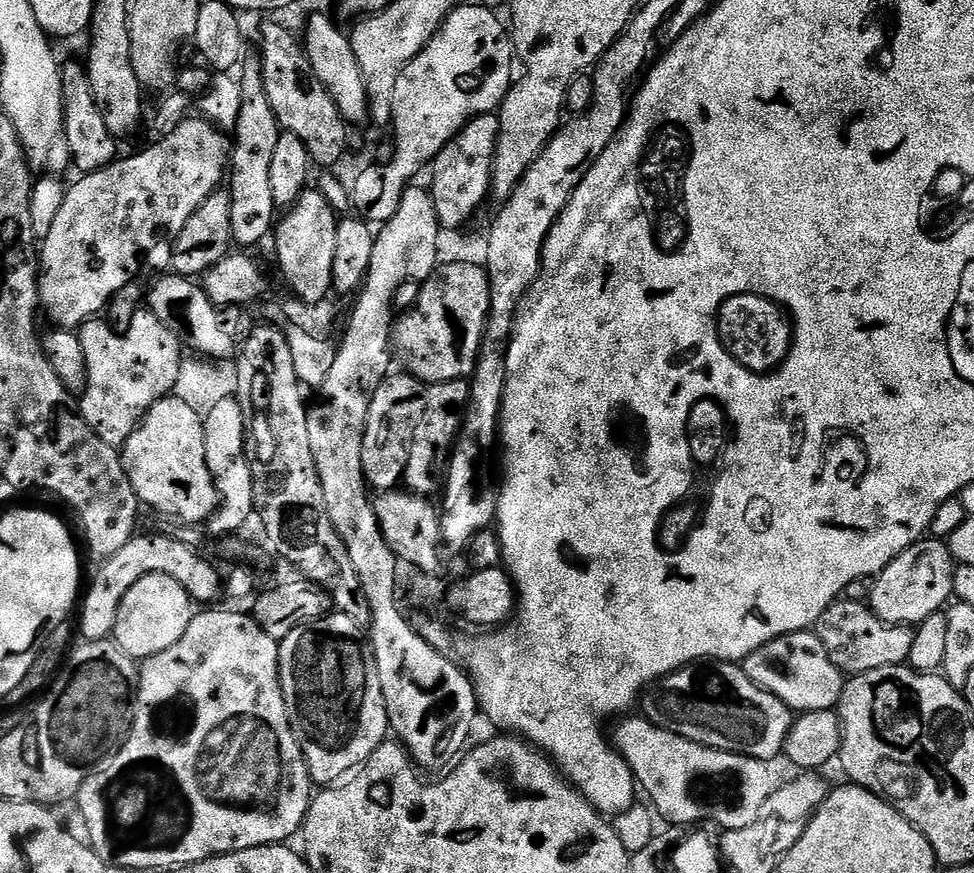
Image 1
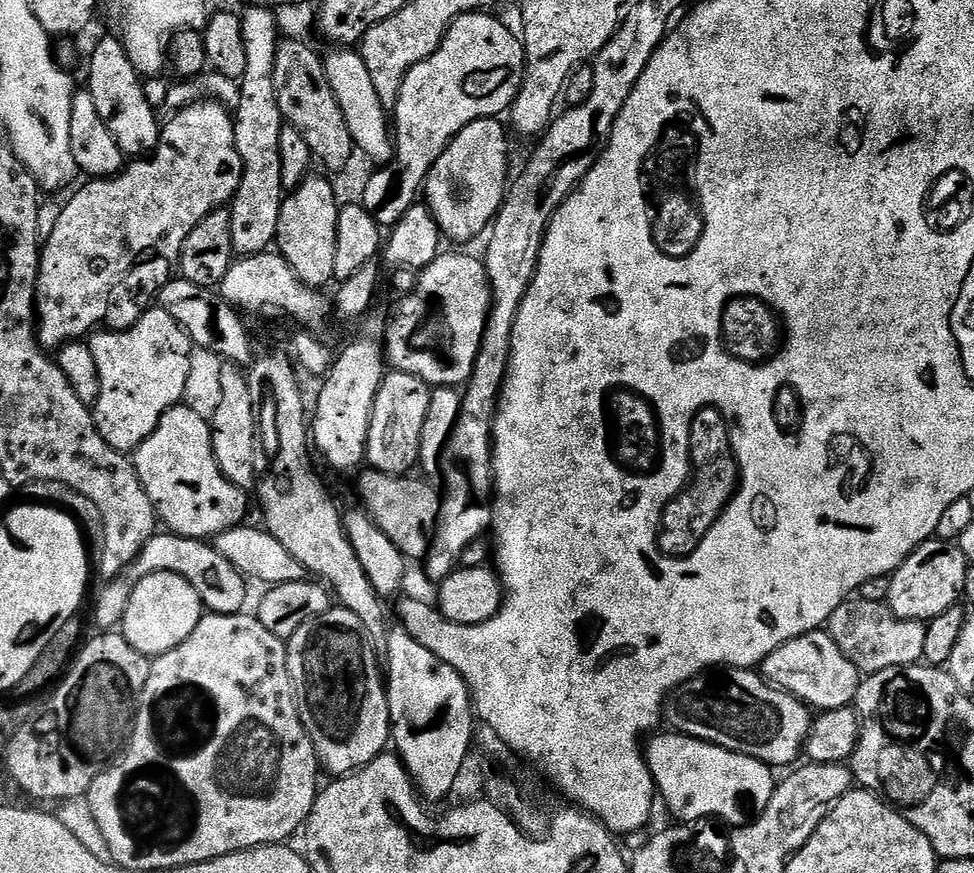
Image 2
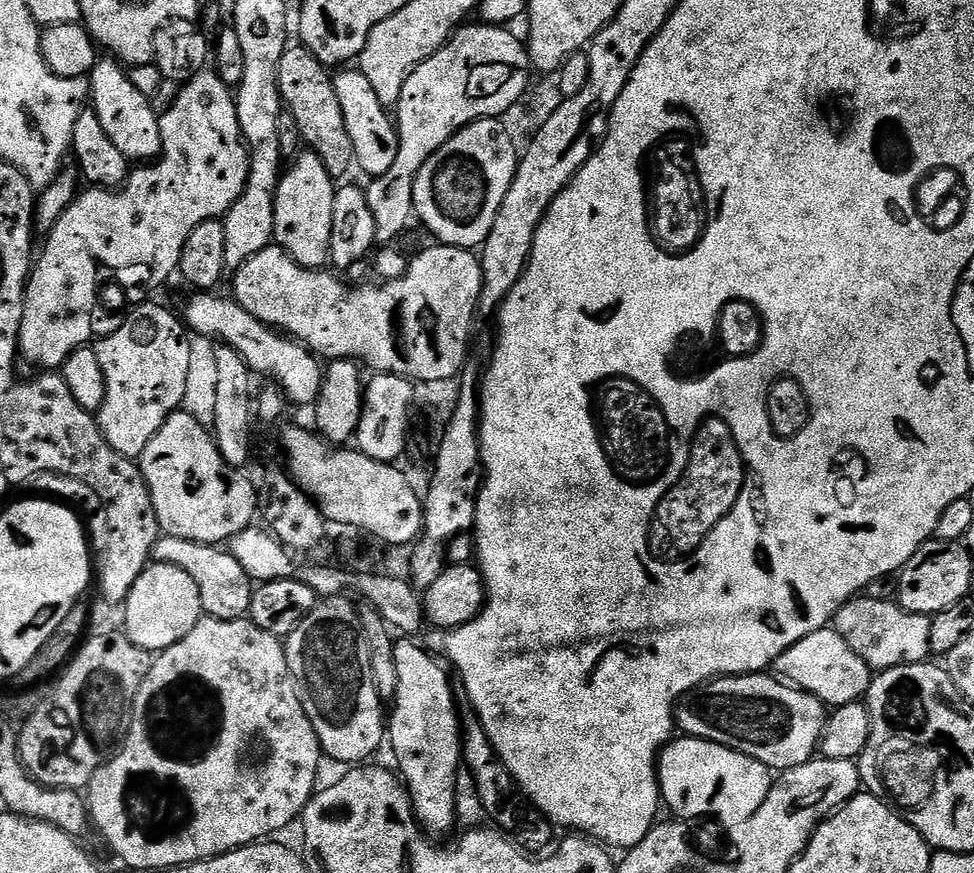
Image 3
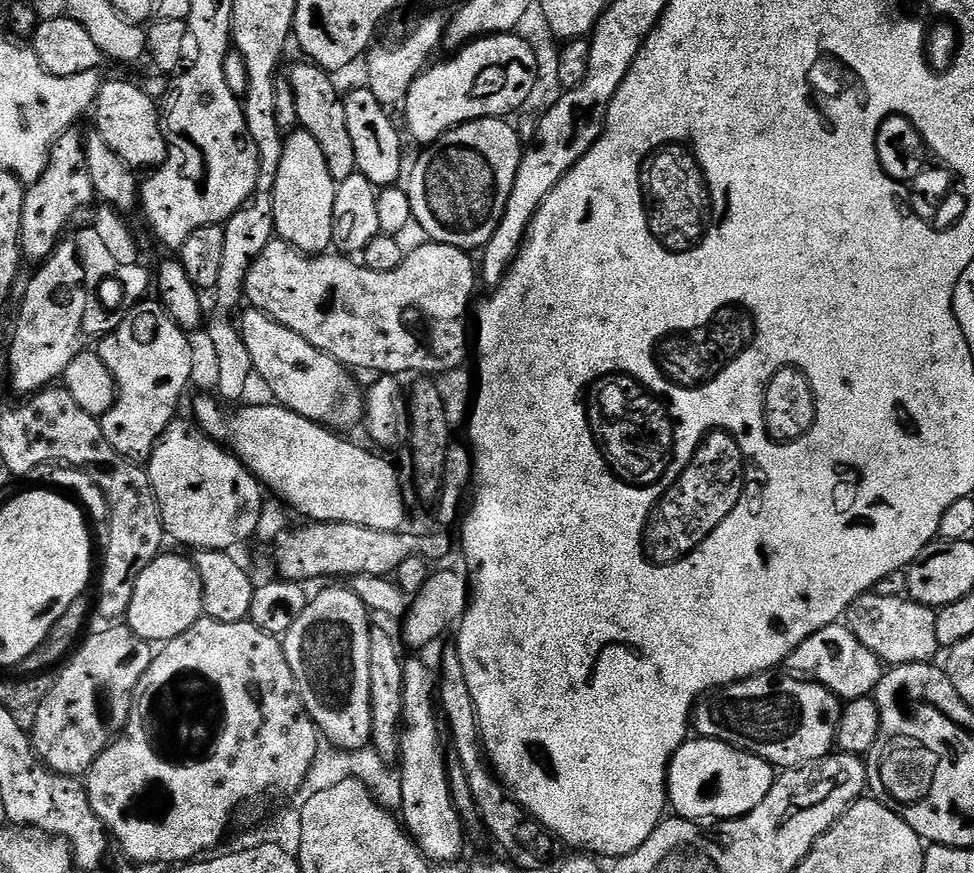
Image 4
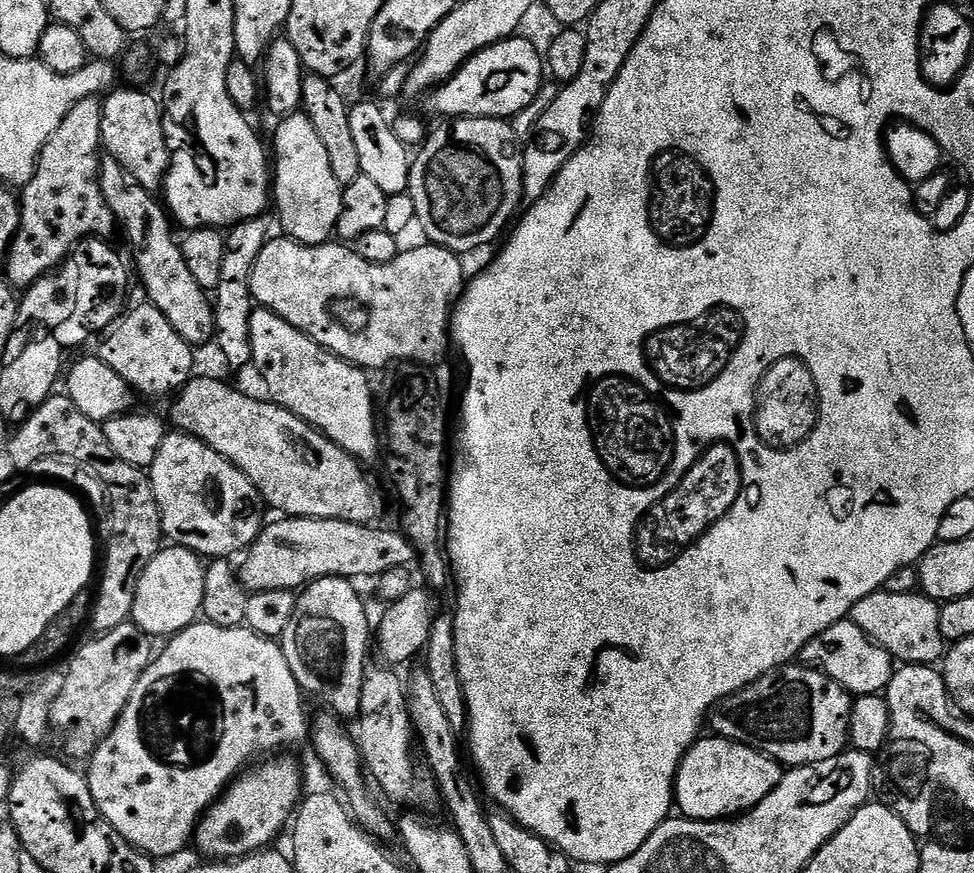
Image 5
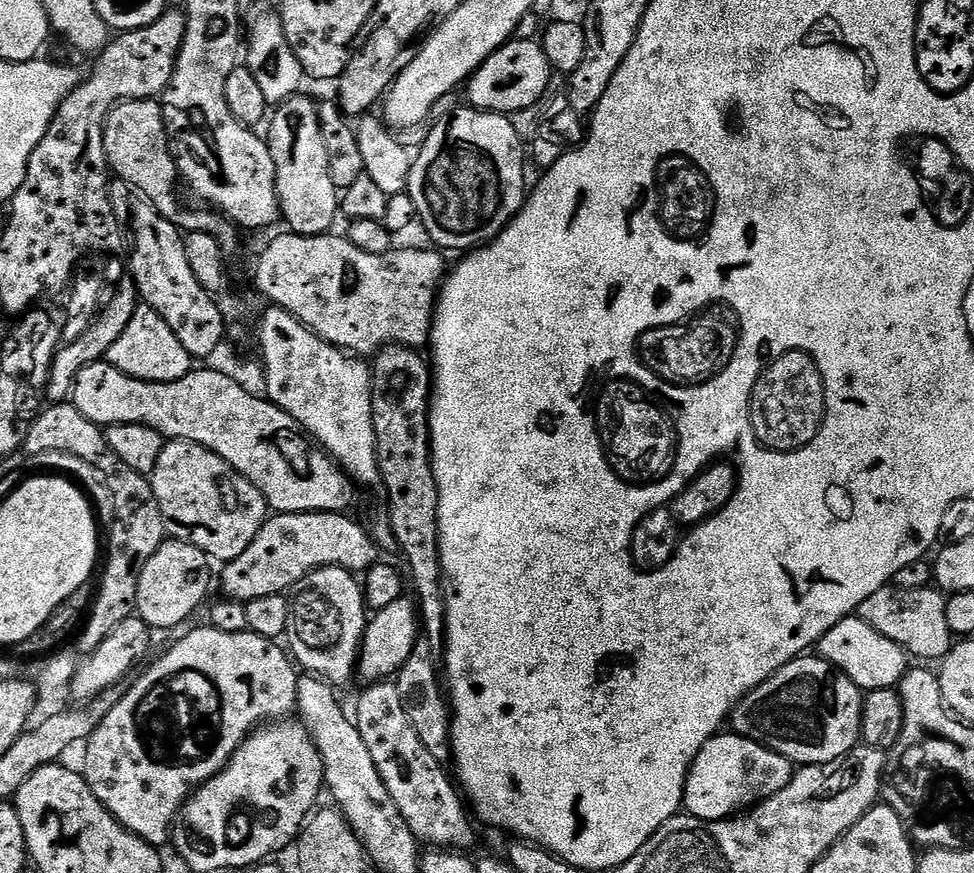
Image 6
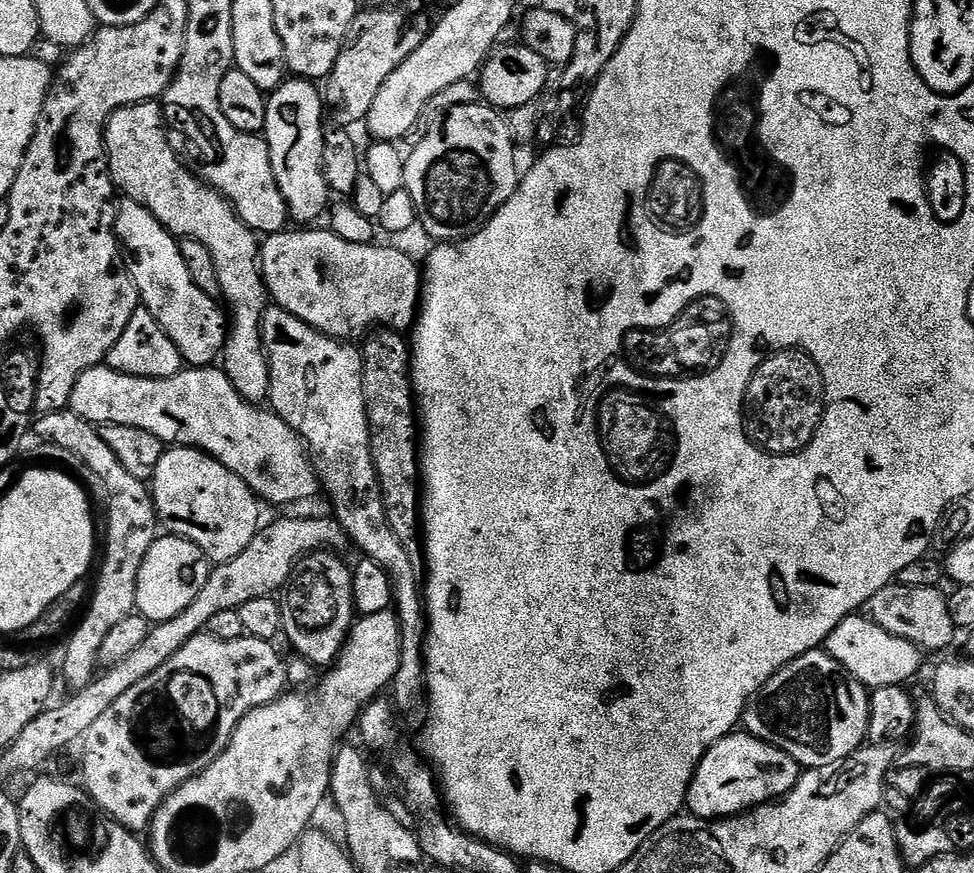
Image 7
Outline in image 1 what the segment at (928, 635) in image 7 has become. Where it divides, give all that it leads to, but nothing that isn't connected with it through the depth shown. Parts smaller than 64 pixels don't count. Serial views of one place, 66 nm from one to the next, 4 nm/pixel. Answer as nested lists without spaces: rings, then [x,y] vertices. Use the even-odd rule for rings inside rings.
[[[841,598],[835,604],[830,605],[822,614],[822,618],[818,618],[814,631],[822,642],[822,646],[826,646],[826,654],[830,654],[830,662],[834,662],[834,666],[838,666],[845,674],[869,672],[878,670],[882,666],[905,663],[910,654],[910,648],[914,646],[915,636],[915,631],[911,627],[903,624],[887,624],[882,618],[872,613],[867,603],[847,598]]]

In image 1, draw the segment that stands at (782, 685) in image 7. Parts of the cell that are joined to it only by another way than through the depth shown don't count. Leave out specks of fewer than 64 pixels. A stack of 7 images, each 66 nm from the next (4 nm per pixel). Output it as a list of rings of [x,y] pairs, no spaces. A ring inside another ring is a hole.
[[[706,660],[680,668],[643,693],[643,715],[651,724],[668,728],[690,742],[723,752],[738,752],[755,760],[772,762],[784,751],[794,713],[777,696],[754,686],[736,662]]]

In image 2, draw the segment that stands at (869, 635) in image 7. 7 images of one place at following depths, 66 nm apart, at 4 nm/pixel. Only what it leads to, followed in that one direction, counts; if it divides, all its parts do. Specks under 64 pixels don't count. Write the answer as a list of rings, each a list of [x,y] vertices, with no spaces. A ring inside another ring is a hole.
[[[824,630],[807,632],[778,646],[778,650],[771,652],[759,665],[758,671],[768,683],[797,696],[809,709],[825,712],[849,707],[855,701],[862,679],[862,673],[856,669],[854,662],[838,650],[834,638],[830,638]]]

